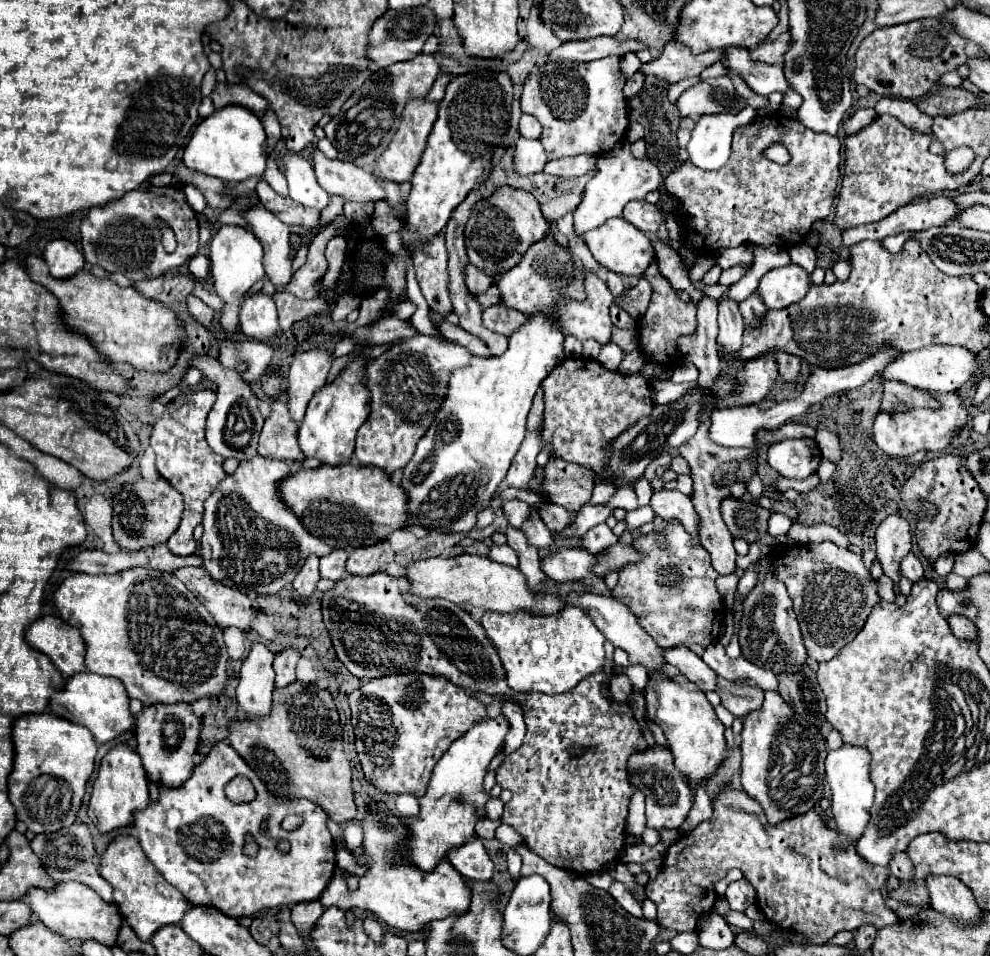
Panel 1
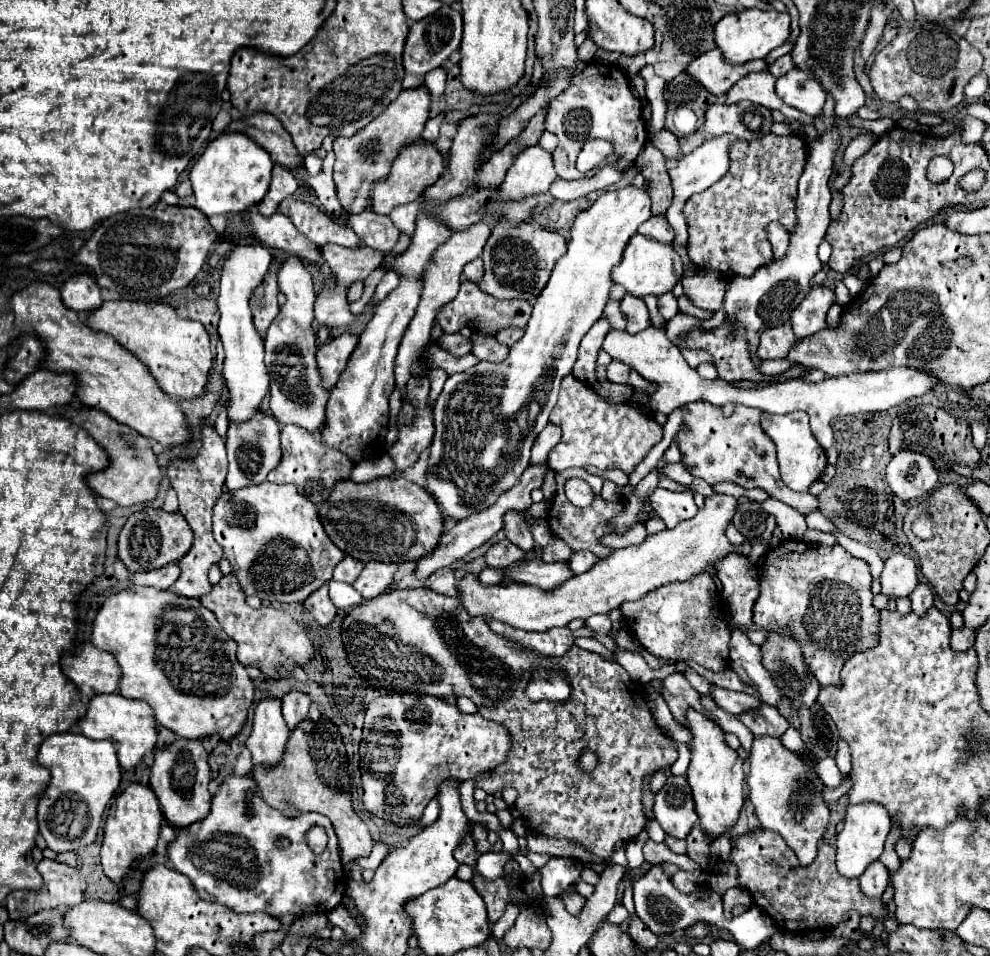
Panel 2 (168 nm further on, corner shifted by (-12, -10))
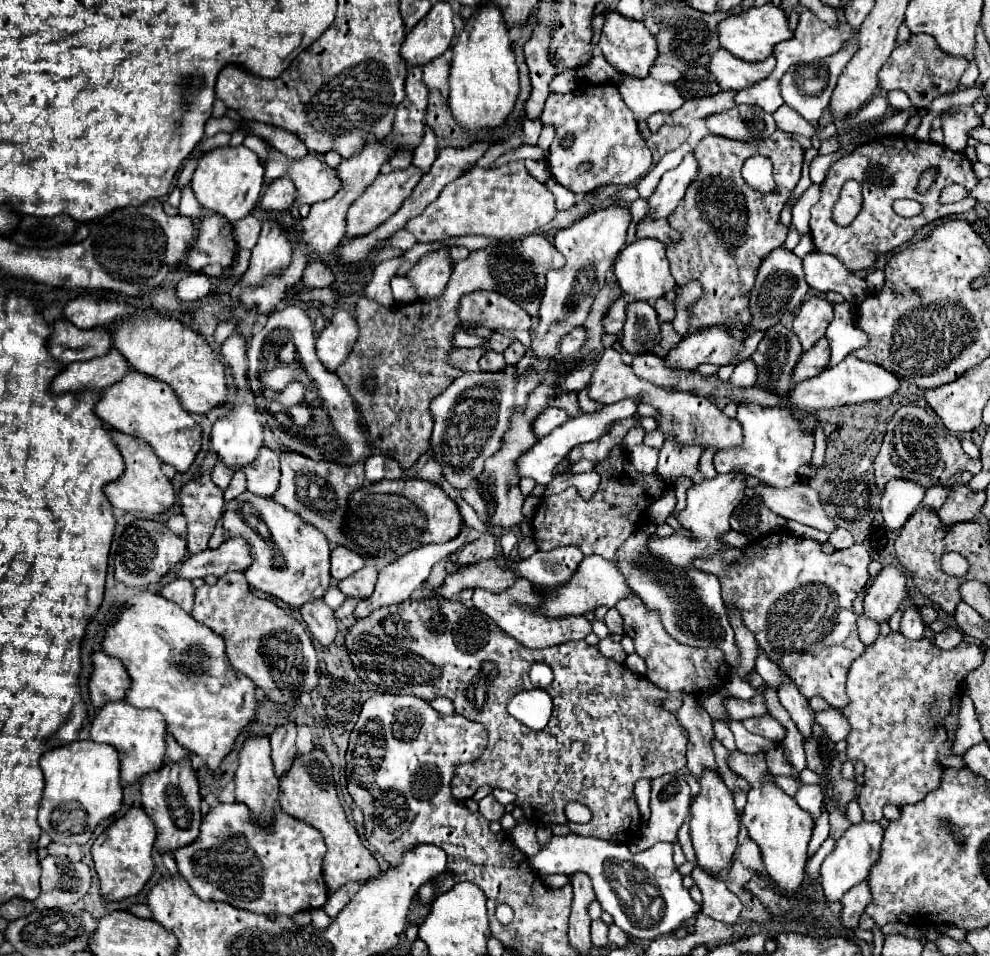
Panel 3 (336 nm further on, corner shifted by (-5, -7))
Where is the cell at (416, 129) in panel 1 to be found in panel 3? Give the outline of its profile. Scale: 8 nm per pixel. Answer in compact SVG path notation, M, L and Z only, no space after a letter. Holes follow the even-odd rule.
M409 166L407 170L393 170L389 174L379 174L373 184L369 184L369 188L353 202L353 206L347 212L347 226L345 226L345 236L347 238L355 238L355 236L367 236L369 232L373 232L377 226L381 226L389 216L393 216L403 200L409 196L409 192L413 192L413 188L419 184L421 180L421 170L415 166Z

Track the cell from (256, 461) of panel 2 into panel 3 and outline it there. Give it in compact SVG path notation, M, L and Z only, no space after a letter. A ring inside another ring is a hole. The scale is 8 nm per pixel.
M263 446L257 460L251 466L243 468L243 474L247 476L247 490L251 494L273 498L281 476L277 452Z

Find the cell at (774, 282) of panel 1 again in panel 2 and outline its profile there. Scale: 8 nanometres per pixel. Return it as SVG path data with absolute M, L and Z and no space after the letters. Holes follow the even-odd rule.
M814 285L808 291L808 295L804 297L804 301L790 315L794 335L798 339L802 339L802 337L814 335L816 331L824 329L826 311L828 311L830 303L834 303L834 291L828 287Z

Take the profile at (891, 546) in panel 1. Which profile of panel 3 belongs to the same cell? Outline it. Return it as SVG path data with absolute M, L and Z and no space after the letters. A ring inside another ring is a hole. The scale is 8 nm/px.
M887 566L877 574L873 586L865 596L863 616L877 624L887 622L905 598L907 598L905 576L897 568Z

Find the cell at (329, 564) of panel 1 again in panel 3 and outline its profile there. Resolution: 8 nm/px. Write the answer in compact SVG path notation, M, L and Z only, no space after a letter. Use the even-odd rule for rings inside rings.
M333 548L331 550L331 576L339 582L347 576L351 576L353 572L361 570L365 566L365 560L349 550L349 548Z

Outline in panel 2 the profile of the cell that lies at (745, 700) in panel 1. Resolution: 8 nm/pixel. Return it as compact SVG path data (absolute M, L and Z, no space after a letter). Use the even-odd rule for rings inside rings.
M762 703L756 711L748 711L748 715L738 717L756 737L760 735L784 735L788 729L788 721L778 713L776 707Z

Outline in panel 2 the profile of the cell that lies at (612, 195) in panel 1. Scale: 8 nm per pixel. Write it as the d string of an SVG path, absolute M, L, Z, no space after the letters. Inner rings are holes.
M636 185L608 191L598 197L590 209L582 211L574 219L568 251L560 261L556 261L550 281L534 305L532 317L526 325L526 335L514 347L510 347L510 355L506 357L506 361L498 365L480 361L472 369L464 373L454 373L446 379L444 389L434 405L436 435L430 447L424 483L424 489L436 499L446 519L460 521L468 519L468 515L474 515L476 511L484 511L484 507L490 507L504 491L514 487L520 475L530 465L530 449L538 433L548 425L550 411L558 399L560 383L566 375L572 373L572 367L578 359L580 341L588 333L588 329L602 317L612 285L610 269L620 261L628 239L636 233L636 227L648 217L652 217L650 205L650 193L646 189L638 189ZM502 457L510 459L510 467L502 475L498 475L496 469ZM454 477L462 477L462 491Z

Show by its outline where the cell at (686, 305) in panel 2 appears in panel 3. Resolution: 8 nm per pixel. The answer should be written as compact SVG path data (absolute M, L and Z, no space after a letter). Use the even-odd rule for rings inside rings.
M661 324L661 346L663 346L665 350L675 348L681 340L683 340L683 338L673 330L671 324Z

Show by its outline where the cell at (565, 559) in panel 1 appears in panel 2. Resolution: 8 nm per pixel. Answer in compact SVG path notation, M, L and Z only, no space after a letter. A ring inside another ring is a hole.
M532 559L520 569L508 569L502 583L516 581L516 583L528 583L536 585L540 589L556 589L560 583L568 581L572 575L572 569L566 561L562 563L544 563L540 559Z

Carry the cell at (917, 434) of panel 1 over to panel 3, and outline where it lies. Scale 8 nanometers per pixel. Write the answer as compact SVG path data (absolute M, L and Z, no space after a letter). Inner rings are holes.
M891 480L881 498L883 522L889 530L899 532L909 516L919 508L925 488L909 480Z

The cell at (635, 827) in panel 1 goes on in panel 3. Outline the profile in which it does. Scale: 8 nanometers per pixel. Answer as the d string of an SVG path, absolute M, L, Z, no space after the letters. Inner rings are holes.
M701 868L693 870L693 880L703 894L701 912L711 916L713 920L735 924L743 905L733 892L727 890L726 883L721 878L714 878L703 872Z

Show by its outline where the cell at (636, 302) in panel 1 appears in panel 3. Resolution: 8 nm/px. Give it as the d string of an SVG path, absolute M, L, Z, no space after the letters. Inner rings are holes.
M659 298L655 302L655 310L657 310L661 322L671 322L675 318L675 306L673 306L673 302L667 302L665 298Z

